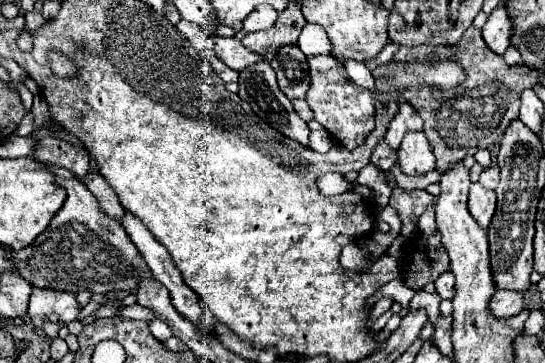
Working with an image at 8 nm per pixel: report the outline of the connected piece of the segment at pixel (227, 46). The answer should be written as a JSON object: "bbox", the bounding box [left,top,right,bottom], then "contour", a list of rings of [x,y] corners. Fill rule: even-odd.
{"bbox":[215,38,263,72],"contour":[[[215,38],[215,52],[225,66],[237,72],[257,60],[263,60],[263,56],[255,56],[255,52],[249,52],[249,48],[245,48],[241,40],[235,38]]]}

